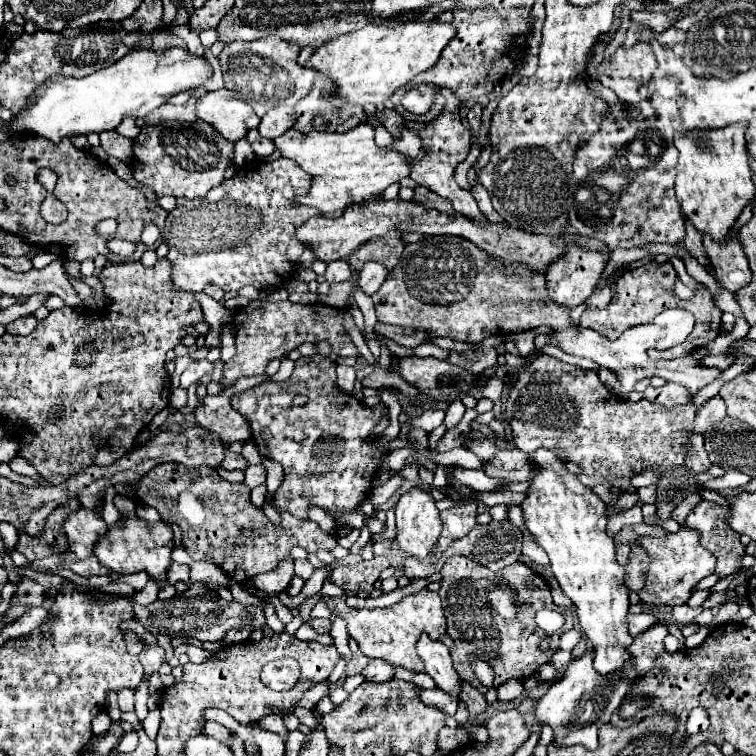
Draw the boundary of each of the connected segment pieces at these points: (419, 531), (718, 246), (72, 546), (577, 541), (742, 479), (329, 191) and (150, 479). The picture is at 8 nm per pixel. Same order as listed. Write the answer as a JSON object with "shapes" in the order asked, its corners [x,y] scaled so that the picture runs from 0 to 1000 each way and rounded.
{"shapes":[[[[554,647],[538,649],[522,671],[522,684],[528,726],[562,739],[583,708],[583,684],[573,657]]],[[[930,316],[930,324],[940,343],[946,369],[956,382],[975,388],[980,380],[985,380],[993,372],[991,348],[975,316],[956,321],[940,321],[938,316]]],[[[107,671],[102,679],[94,679],[83,700],[91,713],[91,729],[97,729],[104,739],[120,737],[126,718],[144,702],[139,689],[115,671]]],[[[716,594],[708,597],[702,607],[713,618],[713,628],[705,631],[700,655],[692,663],[694,694],[726,734],[734,766],[761,800],[769,837],[779,845],[787,864],[787,888],[798,896],[821,890],[827,888],[829,874],[837,874],[829,858],[837,851],[829,829],[835,798],[832,782],[824,774],[827,753],[813,739],[811,713],[800,708],[803,668],[745,618],[745,610],[734,597]]],[[[962,623],[956,630],[943,634],[943,636],[938,636],[935,642],[943,644],[943,647],[956,647],[956,644],[983,643],[992,636],[993,632],[979,623]]],[[[488,160],[475,163],[462,176],[435,176],[435,173],[411,173],[396,176],[393,171],[380,173],[364,184],[364,194],[374,208],[388,210],[398,218],[401,226],[414,231],[411,253],[393,266],[401,271],[419,274],[425,282],[454,279],[464,271],[483,271],[488,266],[499,266],[501,258],[520,242],[541,234],[544,213],[565,205],[557,181],[546,171],[533,171],[520,181],[515,194],[499,194],[496,189],[496,168]]],[[[213,612],[184,636],[179,660],[205,671],[218,689],[239,694],[242,721],[250,734],[284,745],[311,771],[327,771],[343,758],[366,753],[372,742],[385,739],[385,724],[401,724],[406,731],[446,724],[446,713],[425,702],[414,689],[401,692],[374,679],[372,694],[358,694],[351,679],[329,665],[329,647],[321,639],[303,639],[279,618],[247,620],[237,612]]]]}

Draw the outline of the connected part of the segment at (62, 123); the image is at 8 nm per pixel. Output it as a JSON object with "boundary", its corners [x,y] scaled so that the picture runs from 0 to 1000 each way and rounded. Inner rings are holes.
{"boundary":[[[176,65],[155,83],[126,94],[123,99],[107,104],[70,99],[67,104],[62,104],[62,110],[57,110],[57,115],[52,115],[52,120],[46,123],[46,131],[36,136],[36,147],[30,147],[30,152],[25,152],[20,163],[12,163],[17,168],[12,184],[36,181],[30,176],[22,176],[30,171],[41,173],[38,179],[62,181],[70,189],[78,189],[86,181],[91,184],[94,179],[144,173],[152,171],[165,152],[179,152],[189,157],[197,147],[221,136],[226,126],[261,118],[274,110],[279,99],[282,91],[274,78],[269,73],[255,73],[247,65]]]}

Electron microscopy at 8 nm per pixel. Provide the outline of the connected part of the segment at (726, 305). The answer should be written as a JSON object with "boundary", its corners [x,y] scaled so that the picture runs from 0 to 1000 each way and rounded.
{"boundary":[[[954,385],[954,390],[948,393],[948,406],[951,406],[954,411],[970,414],[972,419],[983,419],[983,411],[980,411],[980,406],[975,403],[972,393],[970,393],[967,388],[962,388],[962,385]]]}

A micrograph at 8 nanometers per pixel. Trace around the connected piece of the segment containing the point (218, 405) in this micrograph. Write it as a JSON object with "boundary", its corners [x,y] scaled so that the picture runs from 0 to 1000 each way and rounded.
{"boundary":[[[353,496],[335,497],[332,501],[319,501],[311,512],[292,517],[290,522],[274,522],[266,536],[258,541],[258,554],[266,565],[274,565],[276,570],[284,570],[292,575],[295,586],[308,586],[316,581],[329,581],[332,567],[327,565],[327,557],[321,549],[316,549],[311,541],[306,541],[306,525],[313,520],[327,517],[337,509],[345,509],[353,504]]]}

